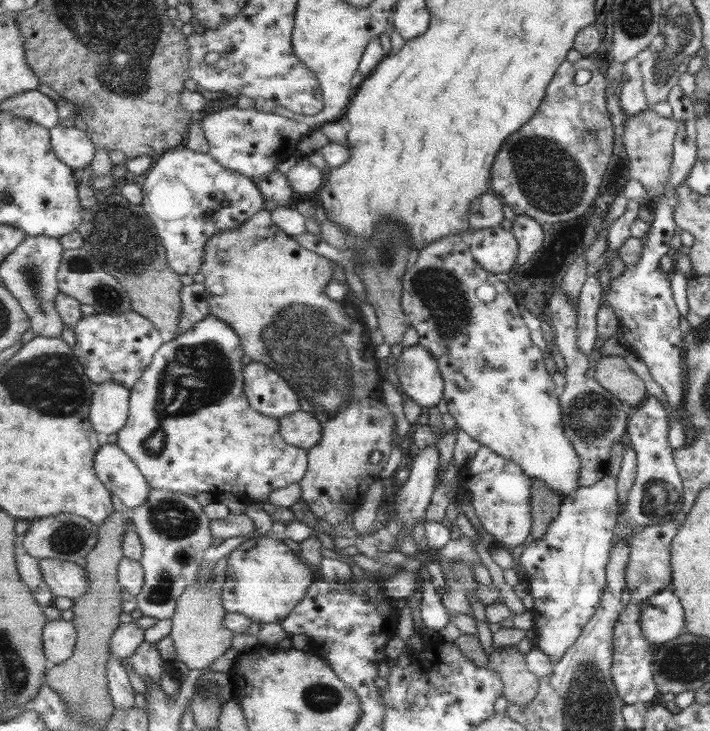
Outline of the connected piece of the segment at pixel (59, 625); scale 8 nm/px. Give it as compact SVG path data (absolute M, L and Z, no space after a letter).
M51 620L44 626L44 649L50 665L58 665L74 655L78 632L71 620Z

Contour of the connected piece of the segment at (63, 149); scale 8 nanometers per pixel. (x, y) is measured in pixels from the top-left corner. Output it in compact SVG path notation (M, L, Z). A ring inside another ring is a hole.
M57 125L50 129L52 147L57 156L72 169L84 169L92 164L96 155L95 143L87 131Z

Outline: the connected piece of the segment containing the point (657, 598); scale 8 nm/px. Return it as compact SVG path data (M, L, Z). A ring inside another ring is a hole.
M670 587L653 593L640 604L638 623L644 639L653 646L683 633L683 609Z

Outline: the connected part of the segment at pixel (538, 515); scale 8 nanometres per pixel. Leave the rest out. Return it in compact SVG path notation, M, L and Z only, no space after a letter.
M541 480L531 484L531 531L534 539L541 538L547 525L558 515L562 498Z

